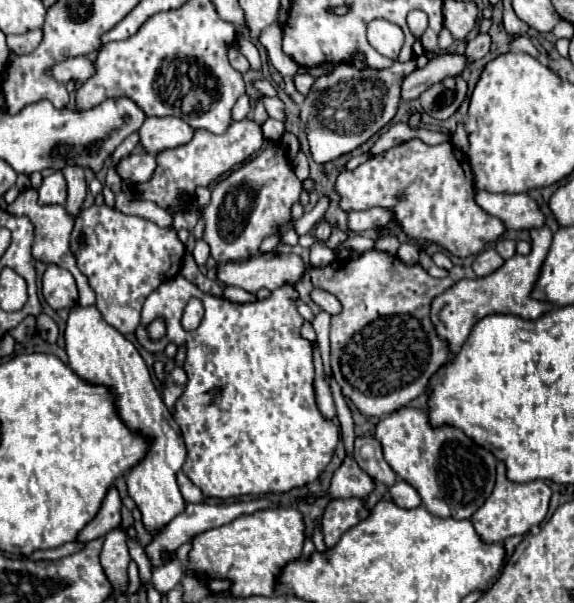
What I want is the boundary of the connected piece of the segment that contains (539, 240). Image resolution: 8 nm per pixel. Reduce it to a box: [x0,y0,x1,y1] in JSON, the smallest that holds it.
[430,227,552,355]

